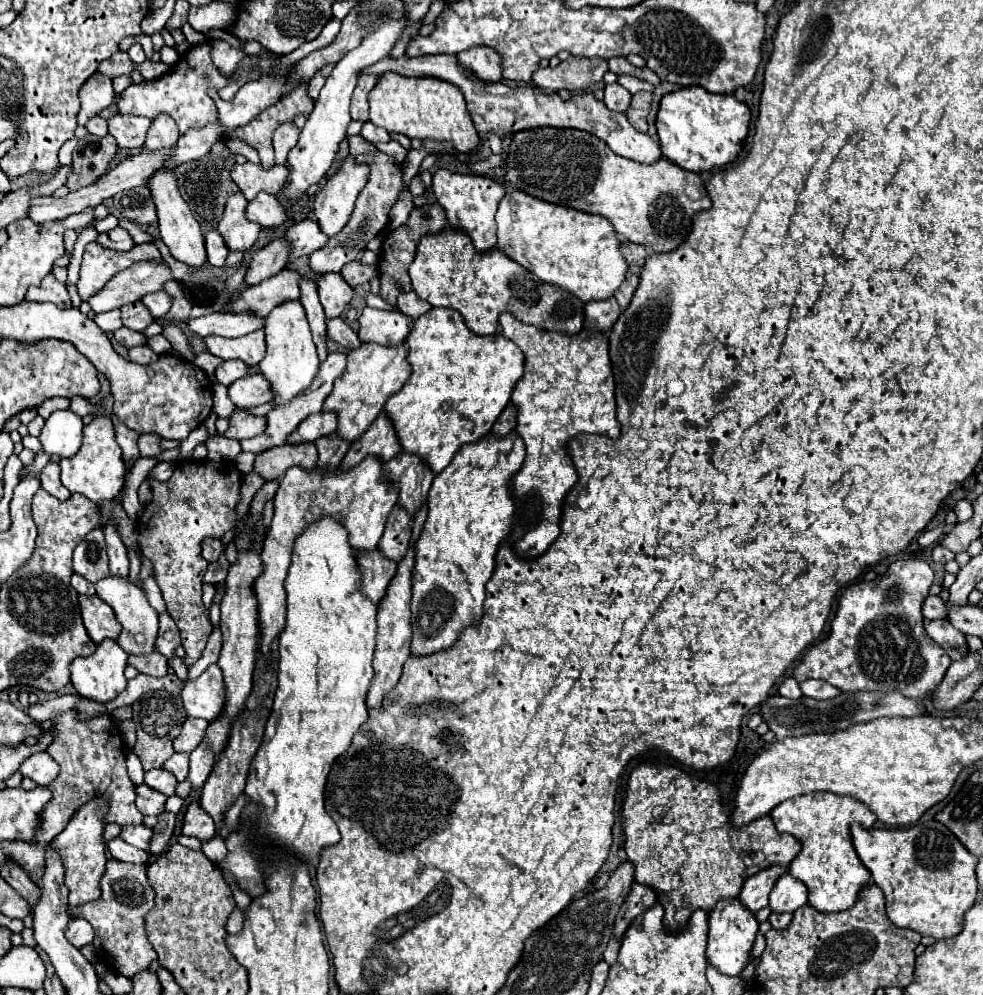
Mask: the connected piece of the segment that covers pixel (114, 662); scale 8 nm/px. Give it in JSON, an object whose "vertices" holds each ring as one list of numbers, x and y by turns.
{"vertices":[[102,641,94,655,78,657,70,665,70,681,76,693,84,699,108,703,126,689,126,659,128,655,116,641]]}

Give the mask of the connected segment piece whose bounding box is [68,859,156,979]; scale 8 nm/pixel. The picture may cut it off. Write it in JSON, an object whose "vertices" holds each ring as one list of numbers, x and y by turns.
{"vertices":[[116,859,106,863,106,873,102,877,102,895,94,903,73,908,70,917,86,919,94,929,96,957,104,961,112,971,132,979,138,971,148,969,156,959,156,951,146,939,146,913,154,907,154,889,148,883,146,865,128,865]]}

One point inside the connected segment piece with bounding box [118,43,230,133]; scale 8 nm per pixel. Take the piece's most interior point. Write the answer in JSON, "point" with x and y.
{"point":[182,93]}

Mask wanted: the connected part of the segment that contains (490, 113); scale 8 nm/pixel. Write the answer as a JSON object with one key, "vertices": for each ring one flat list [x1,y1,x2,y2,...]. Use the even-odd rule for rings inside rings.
{"vertices":[[388,55,386,59,380,59,378,63,374,63,372,67,368,67,362,73,382,75,388,71,394,71,394,73,400,73,406,77,438,77,438,79,458,85,466,97,468,111,474,119,478,133,494,133,502,139,502,137,506,137,506,133,514,135,518,131,536,129,536,127,560,127,560,129,570,127,570,129,580,129,580,131,588,131,588,133,596,135,616,155,644,163,644,165,652,165,664,157,660,151,660,145,656,141,652,141,648,133,636,131,628,123,625,113,610,111,604,105,604,101,598,101,592,93,574,95,570,101,562,101,556,93,544,93,538,87,508,87,504,83,484,85,472,73,458,67,454,55,422,55,418,59,410,59,408,55,394,59]]}

